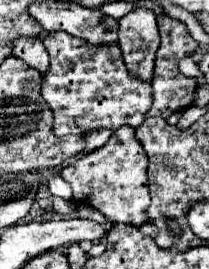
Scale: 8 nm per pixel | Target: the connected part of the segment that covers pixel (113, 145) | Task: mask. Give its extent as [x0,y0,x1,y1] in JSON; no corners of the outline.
[61,127,151,225]

